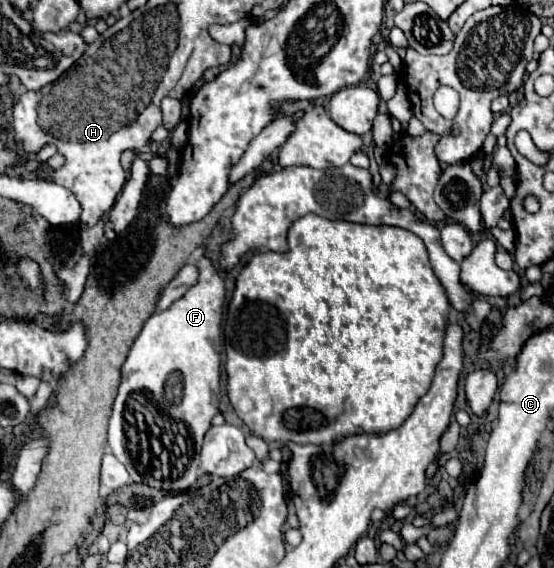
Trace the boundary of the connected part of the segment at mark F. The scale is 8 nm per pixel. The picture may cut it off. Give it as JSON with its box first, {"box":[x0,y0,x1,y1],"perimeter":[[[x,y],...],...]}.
{"box":[108,257,225,491],"perimeter":[[[200,257],[200,261],[196,263],[198,271],[200,271],[200,279],[198,283],[182,297],[178,299],[170,309],[166,311],[156,311],[144,325],[144,329],[140,331],[138,339],[134,341],[128,359],[122,367],[122,383],[118,387],[116,401],[114,401],[114,411],[110,417],[110,427],[108,427],[108,445],[112,449],[112,453],[116,455],[118,461],[124,463],[124,467],[128,469],[130,477],[134,483],[144,483],[150,485],[154,489],[160,491],[186,491],[188,487],[192,487],[198,479],[198,467],[200,467],[200,451],[202,448],[202,437],[204,433],[210,429],[212,417],[218,413],[218,405],[220,405],[220,349],[222,349],[222,330],[221,323],[225,306],[225,285],[222,283],[220,273],[216,271],[216,267],[212,267],[212,261],[208,257]]]}

